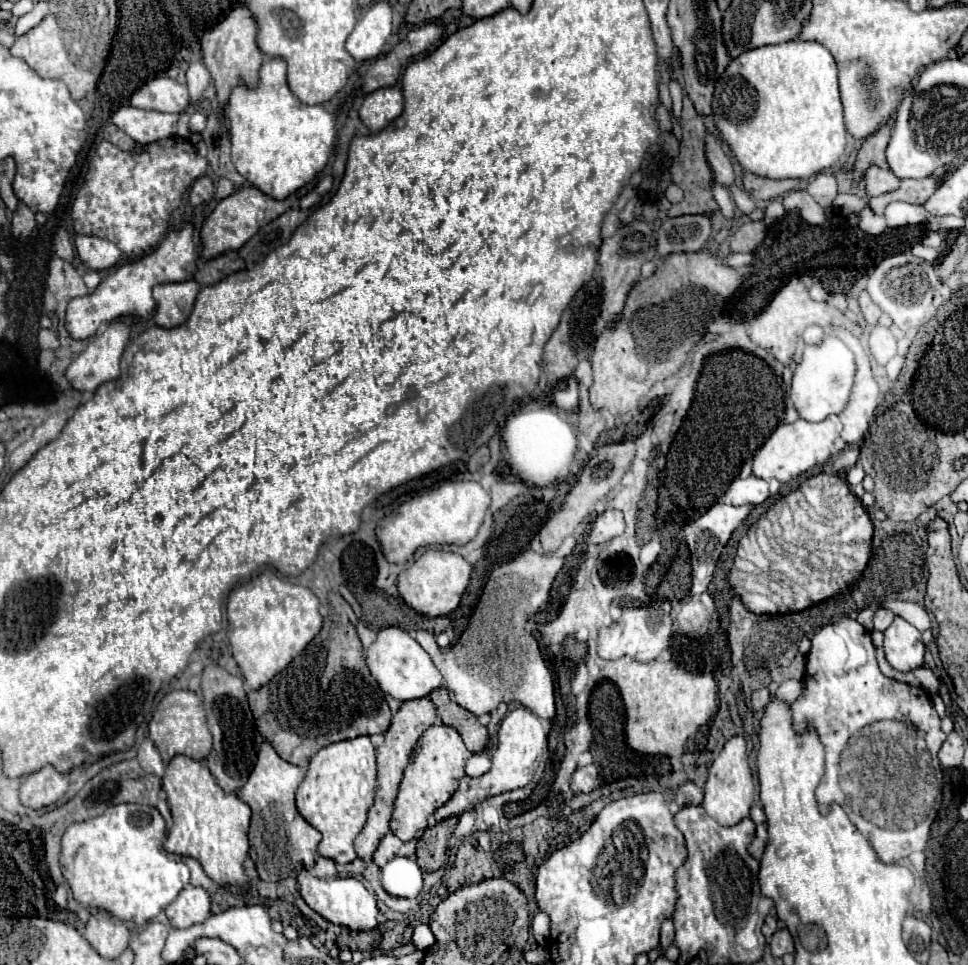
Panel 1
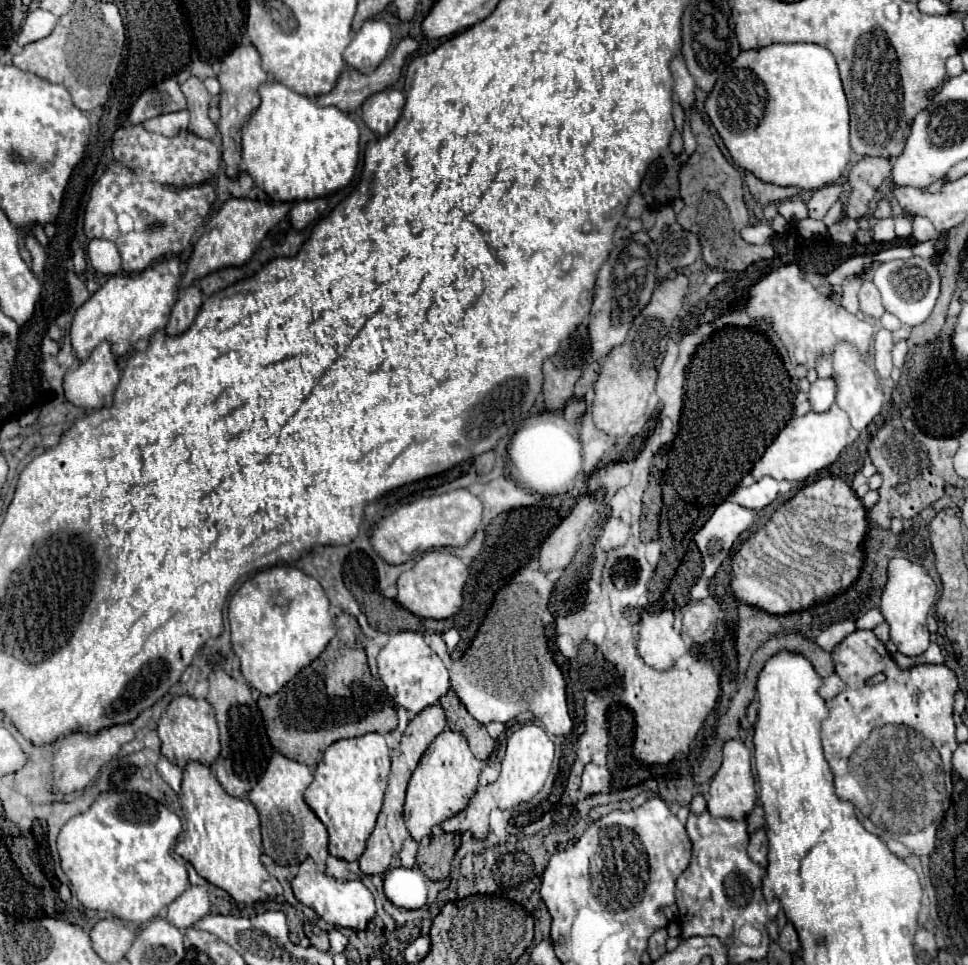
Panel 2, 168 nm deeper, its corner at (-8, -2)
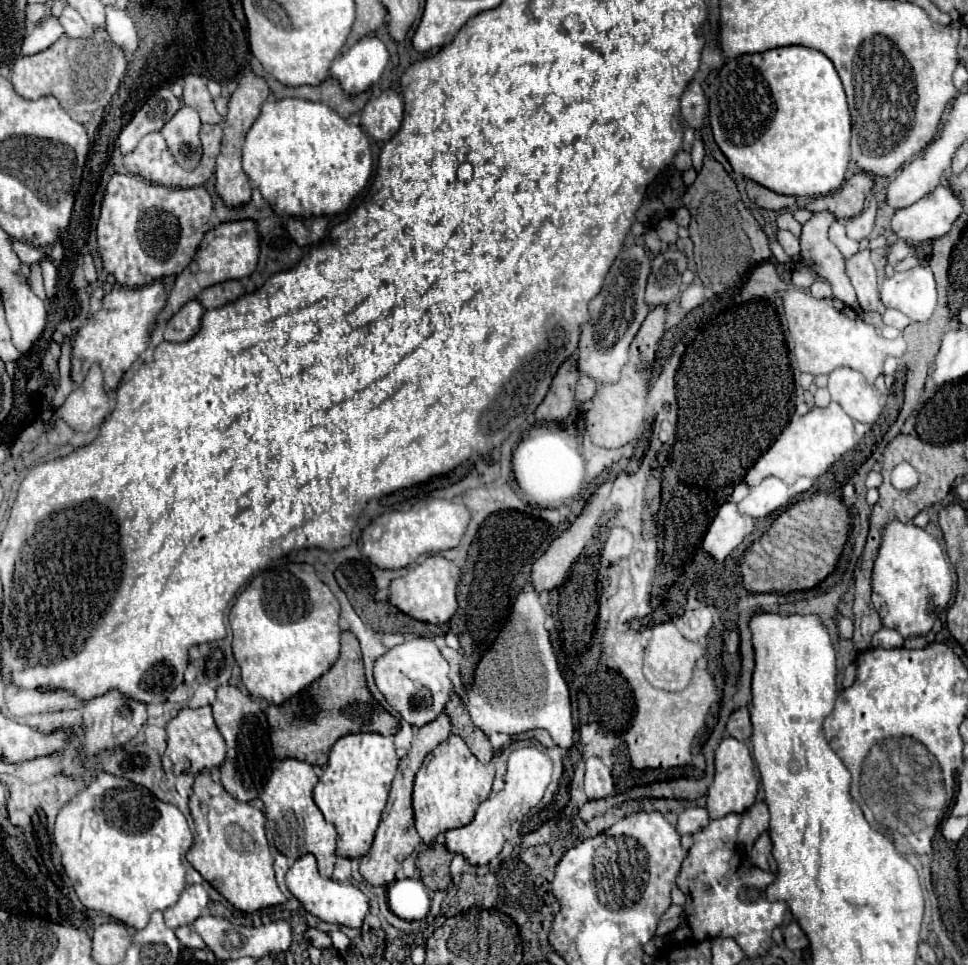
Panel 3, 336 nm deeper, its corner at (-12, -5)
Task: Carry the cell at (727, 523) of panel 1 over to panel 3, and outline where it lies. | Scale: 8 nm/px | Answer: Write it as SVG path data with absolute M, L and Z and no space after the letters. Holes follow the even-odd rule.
M728 501L718 509L718 515L702 541L702 549L708 551L716 561L724 561L752 531L754 519L750 519L750 515L742 515L736 505Z

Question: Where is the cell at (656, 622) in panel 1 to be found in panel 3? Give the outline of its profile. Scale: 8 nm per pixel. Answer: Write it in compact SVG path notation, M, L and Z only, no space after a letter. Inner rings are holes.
M672 621L660 623L652 629L652 639L650 645L646 647L646 657L644 657L644 675L650 681L650 685L664 689L664 691L680 691L688 685L692 677L692 669L696 661L704 655L702 647L698 643L692 643L682 637L682 633L676 629Z

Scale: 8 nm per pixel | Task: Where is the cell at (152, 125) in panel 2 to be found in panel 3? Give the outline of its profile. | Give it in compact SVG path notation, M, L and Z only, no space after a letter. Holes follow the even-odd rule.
M182 107L164 127L162 127L162 137L168 143L168 149L172 155L178 159L178 163L186 169L194 169L200 159L200 117L192 107Z

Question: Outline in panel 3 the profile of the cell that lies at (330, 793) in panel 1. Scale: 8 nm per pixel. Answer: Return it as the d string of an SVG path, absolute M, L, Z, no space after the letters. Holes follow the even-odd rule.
M356 733L340 737L334 743L328 765L314 787L314 803L324 819L338 831L338 857L360 859L370 851L396 769L398 757L390 737L378 733Z

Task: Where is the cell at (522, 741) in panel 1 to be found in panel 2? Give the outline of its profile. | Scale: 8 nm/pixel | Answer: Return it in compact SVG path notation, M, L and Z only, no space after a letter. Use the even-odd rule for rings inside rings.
M526 724L526 726L518 728L508 738L508 748L506 748L506 756L502 760L502 770L500 770L498 780L494 784L480 786L476 790L474 798L470 800L470 804L462 812L458 812L456 816L442 822L442 830L450 832L450 834L470 832L474 840L484 840L490 832L490 826L488 826L490 812L494 808L500 808L500 810L516 808L518 804L528 802L534 794L538 794L548 778L552 760L554 760L554 744L542 728L538 728L536 724Z

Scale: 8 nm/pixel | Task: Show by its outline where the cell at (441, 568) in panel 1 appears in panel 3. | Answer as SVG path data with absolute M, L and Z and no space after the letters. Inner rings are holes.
M428 555L420 565L410 569L404 577L398 577L390 585L390 603L406 615L426 623L446 623L458 609L456 587L460 581L460 567L442 555Z

